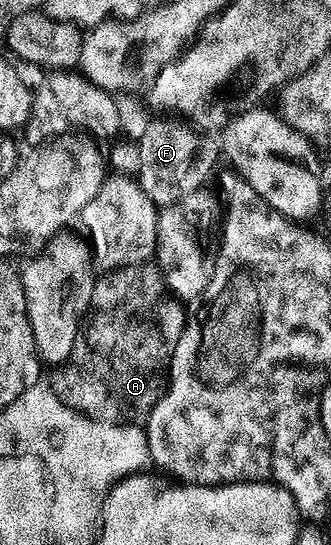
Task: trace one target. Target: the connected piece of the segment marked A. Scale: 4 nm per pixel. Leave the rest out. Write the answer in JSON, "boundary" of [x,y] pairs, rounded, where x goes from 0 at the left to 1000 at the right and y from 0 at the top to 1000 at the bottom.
{"boundary":[[[468,484],[381,486],[311,503],[278,528],[278,556],[248,591],[248,609],[202,662],[151,694],[157,716],[199,747],[272,767],[329,776],[423,776],[444,767],[502,719],[526,637],[562,594],[559,561],[502,534]]]}

